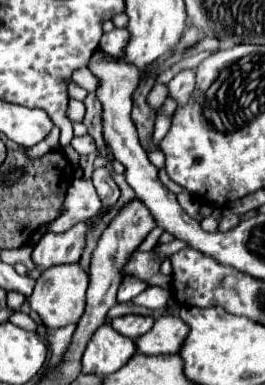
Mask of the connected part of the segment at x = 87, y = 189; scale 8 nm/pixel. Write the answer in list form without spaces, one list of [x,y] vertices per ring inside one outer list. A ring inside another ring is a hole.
[[[75,179],[67,189],[63,213],[49,223],[47,231],[63,233],[81,221],[93,219],[99,211],[101,201],[95,193],[95,187],[91,185],[91,179]]]

